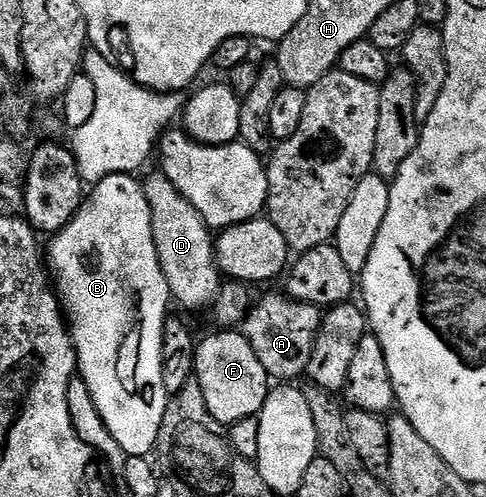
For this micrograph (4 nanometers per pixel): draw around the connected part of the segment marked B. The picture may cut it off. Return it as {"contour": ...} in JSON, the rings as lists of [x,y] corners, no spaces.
{"contour":[[[115,174],[92,185],[90,192],[93,193],[90,196],[88,193],[82,199],[81,209],[71,218],[69,225],[50,239],[53,241],[50,242],[49,248],[47,244],[47,268],[55,281],[55,291],[61,305],[61,311],[67,321],[69,334],[73,338],[73,348],[77,351],[77,372],[80,379],[87,382],[87,390],[91,390],[91,398],[95,398],[95,406],[99,408],[99,414],[103,418],[107,430],[111,430],[115,442],[119,442],[119,446],[123,446],[126,457],[148,457],[156,449],[157,439],[163,426],[165,407],[169,405],[171,399],[170,392],[163,386],[163,326],[167,319],[165,311],[168,310],[169,304],[171,305],[171,297],[167,278],[163,274],[155,250],[155,240],[151,230],[150,206],[145,197],[142,181],[140,179],[137,181],[137,179],[138,177],[133,174]]]}

